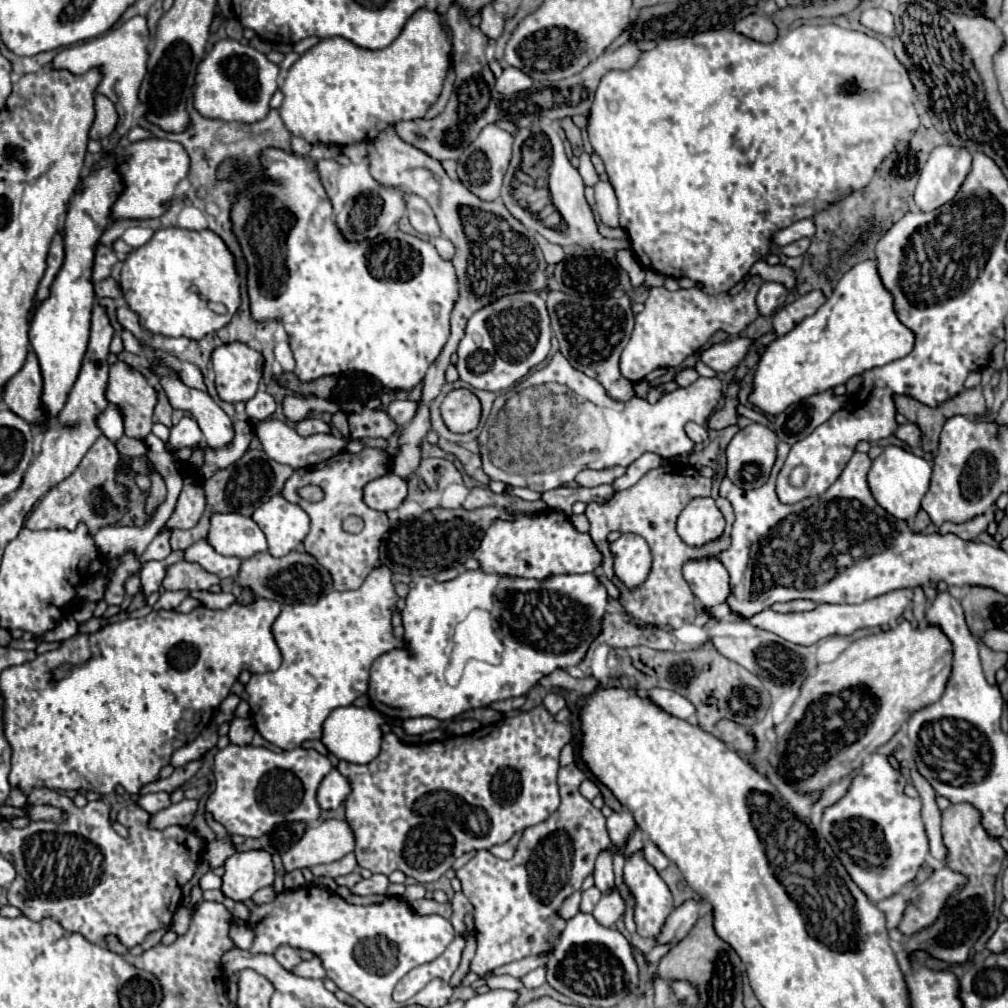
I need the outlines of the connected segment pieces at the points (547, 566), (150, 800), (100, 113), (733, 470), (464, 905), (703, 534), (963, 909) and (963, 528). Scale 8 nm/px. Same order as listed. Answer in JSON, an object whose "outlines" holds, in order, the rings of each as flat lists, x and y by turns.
{"outlines":[[[545,510,539,516,521,516,517,514,515,522,493,524,485,532,479,548,473,554,485,572,497,572,507,576,525,576,525,578,549,578,555,574,585,574,593,572,601,564,601,552,591,542,589,534,579,534,569,518,555,510]],[[157,792,157,794,145,794,145,796,141,796,137,804,143,810,147,810,149,814,153,814,153,812,159,812,163,808,169,808,171,806,171,800,169,800,169,794,167,792]],[[97,94,95,96,95,122,89,130,89,138,91,140,109,138,117,126,117,120,119,120,119,116,115,110,115,104,109,98]],[[749,424,747,428,739,430,731,444,727,446,727,478,745,490,753,490,753,488,761,488,767,478,769,472,773,468,775,462,775,454,777,454,777,436,775,432,765,426,765,424]],[[455,892,455,898,451,902,453,906,453,916,451,916,451,924,457,932,465,932,465,924,463,924,463,918,465,914,473,912,473,904,467,900,467,896,463,892]],[[693,498,677,520,677,534,687,546,703,546,721,538,725,518,713,498]],[[951,804,943,812,943,844,947,848,945,856,945,866,953,872,959,872,967,876,967,884,953,894,939,918,923,928,921,932,905,938,903,952,909,960,917,960,917,952,923,952,929,958,935,958,945,964,965,964,969,960,969,952,973,944,981,938,981,934,987,930,989,918,995,912,995,880,997,874,1001,872,1001,864,1005,860,1003,848,997,844,995,838,991,838,979,822,979,812,975,808,969,808,969,804]],[[983,514,983,516,977,516,969,522,965,522,965,524,943,524,939,528,939,532,941,534,955,534,963,540,973,540,973,538,977,538,977,534,981,534,987,528,987,524,991,520,993,520,993,514]]]}

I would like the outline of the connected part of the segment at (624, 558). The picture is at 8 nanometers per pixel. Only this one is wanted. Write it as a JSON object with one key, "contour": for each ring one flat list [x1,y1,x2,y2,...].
{"contour":[[621,534,621,538,610,543,610,550,615,556,615,576,629,590,639,588,647,580,653,564,653,556,647,542,637,534]]}

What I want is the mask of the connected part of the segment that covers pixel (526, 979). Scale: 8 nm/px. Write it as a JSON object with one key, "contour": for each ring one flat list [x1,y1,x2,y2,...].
{"contour":[[539,966,539,968,531,970,529,974,525,974,521,978,521,982,525,988,539,988,545,984,545,974,547,974,547,966]]}

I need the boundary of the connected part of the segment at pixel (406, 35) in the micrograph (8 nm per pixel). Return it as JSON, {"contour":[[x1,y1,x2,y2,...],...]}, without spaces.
{"contour":[[419,8,405,24,403,32,393,44,381,50,357,48,345,38,325,38,319,40,311,50,307,50,287,72,285,84,281,86,283,104,279,108,287,130,293,136,305,138,309,144,335,144,347,146,355,142,371,142,385,128,403,122,419,120,437,102,443,80,449,74,449,62,453,54,451,38,445,30,443,18,429,8]]}

